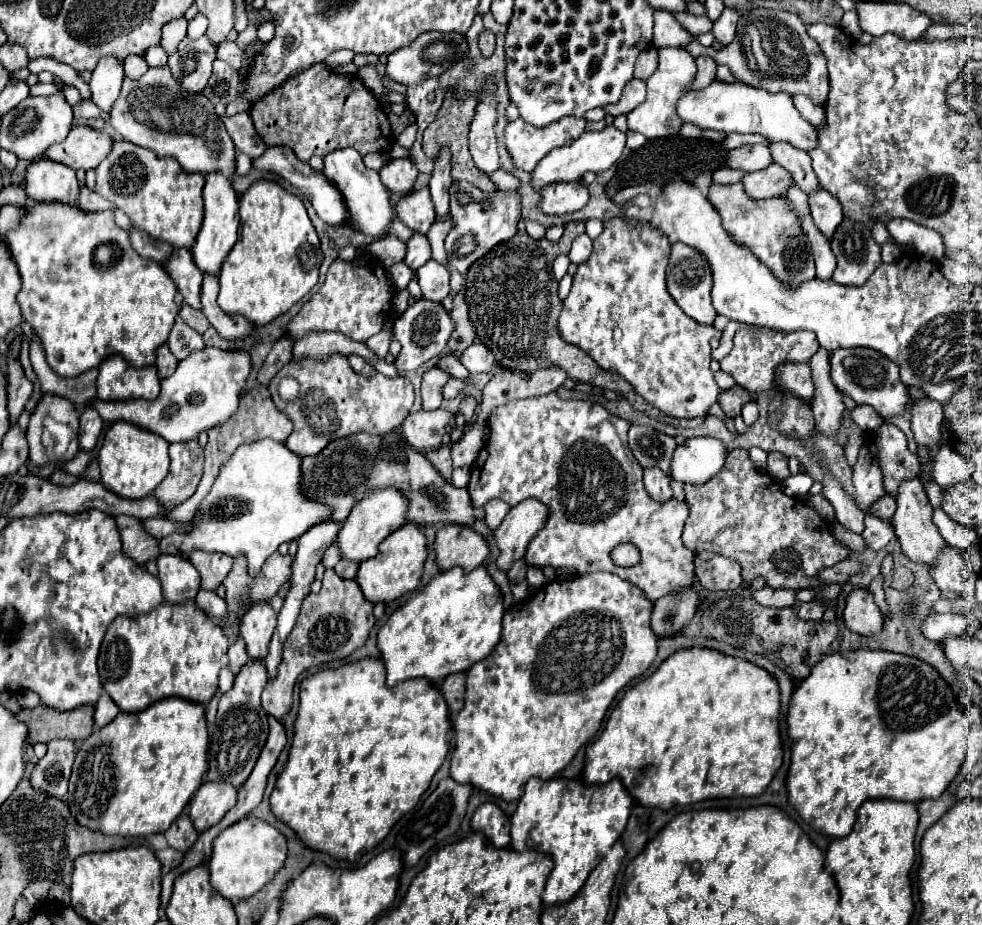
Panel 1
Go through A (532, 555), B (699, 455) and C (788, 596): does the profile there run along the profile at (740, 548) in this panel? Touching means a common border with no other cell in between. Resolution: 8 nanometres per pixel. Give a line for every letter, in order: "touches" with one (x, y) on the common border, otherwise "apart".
A: touches (683, 530)
B: touches (711, 476)
C: touches (781, 588)

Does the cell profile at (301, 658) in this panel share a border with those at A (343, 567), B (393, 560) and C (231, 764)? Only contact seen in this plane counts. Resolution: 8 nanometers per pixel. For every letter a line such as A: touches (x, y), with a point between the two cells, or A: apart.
A: touches (342, 578)
B: touches (362, 593)
C: touches (261, 699)

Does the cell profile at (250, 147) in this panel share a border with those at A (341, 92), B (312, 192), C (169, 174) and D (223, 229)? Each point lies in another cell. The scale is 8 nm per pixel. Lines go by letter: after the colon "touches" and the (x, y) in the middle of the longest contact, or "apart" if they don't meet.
A: touches (256, 130)
B: touches (261, 154)
C: apart
D: apart

